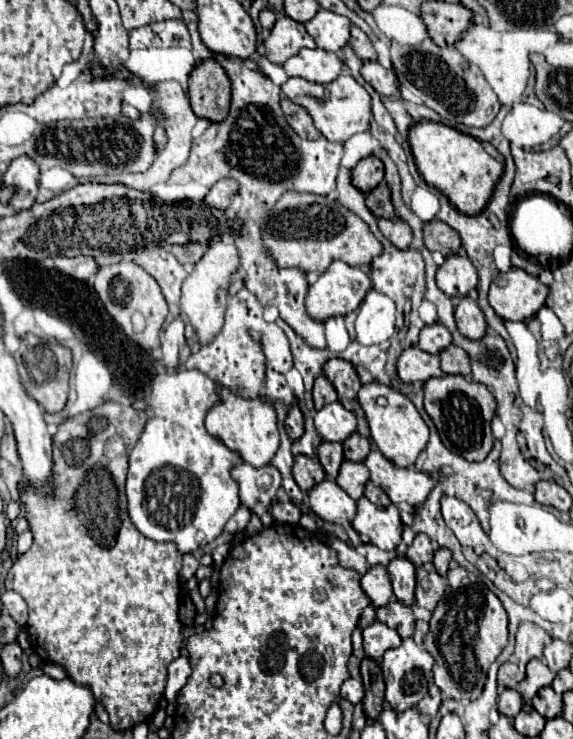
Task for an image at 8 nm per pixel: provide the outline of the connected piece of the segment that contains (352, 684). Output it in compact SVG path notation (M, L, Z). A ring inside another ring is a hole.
M349 678L349 680L345 680L343 682L343 686L341 686L341 696L345 698L345 700L349 700L351 704L357 704L357 702L361 702L365 695L365 688L359 680L355 680L355 678Z

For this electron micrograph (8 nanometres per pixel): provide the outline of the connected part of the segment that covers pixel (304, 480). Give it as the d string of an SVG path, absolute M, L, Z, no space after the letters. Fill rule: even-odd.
M295 456L293 478L303 492L309 492L315 484L325 480L325 470L317 460L313 460L309 456Z

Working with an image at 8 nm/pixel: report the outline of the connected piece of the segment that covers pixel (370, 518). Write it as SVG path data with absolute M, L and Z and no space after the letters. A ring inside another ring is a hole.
M363 496L357 500L357 516L353 520L353 528L361 536L369 536L371 544L389 552L395 550L401 542L401 512L395 504L383 508L375 506L371 500Z

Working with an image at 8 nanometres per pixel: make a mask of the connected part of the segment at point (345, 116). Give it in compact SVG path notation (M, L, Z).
M347 70L341 72L339 78L329 84L317 84L305 78L289 78L281 86L281 90L289 100L303 106L311 114L315 128L331 142L345 144L345 140L349 140L353 134L365 132L371 128L371 118L373 118L371 96L361 84L355 82L355 78Z

